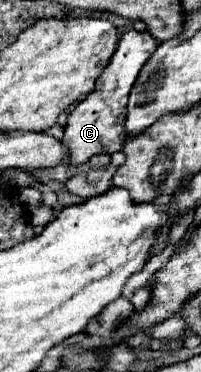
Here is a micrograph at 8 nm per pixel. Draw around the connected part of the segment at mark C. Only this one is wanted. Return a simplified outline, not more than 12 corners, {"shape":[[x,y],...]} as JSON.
{"shape":[[123,34],[95,90],[69,114],[69,164],[123,150],[127,98],[155,52]]}

